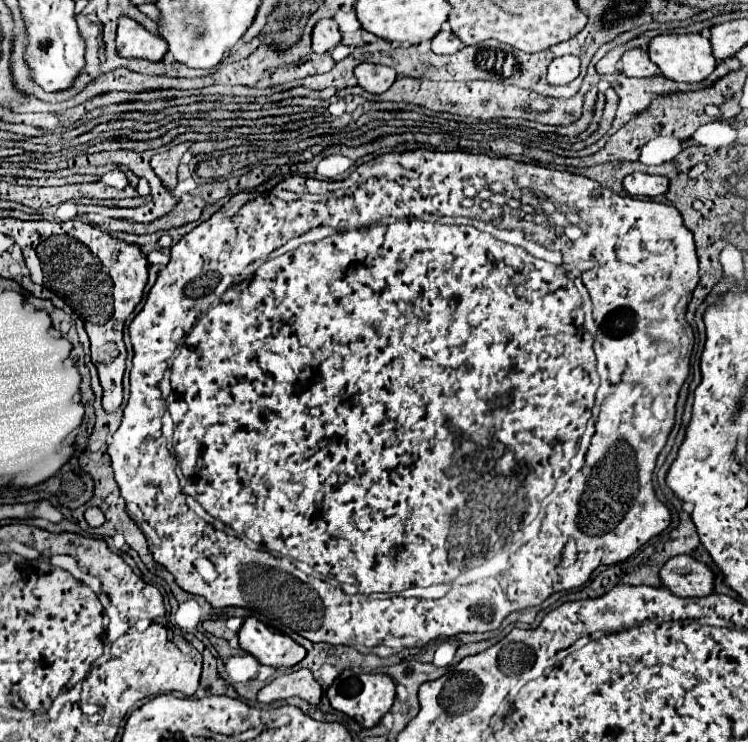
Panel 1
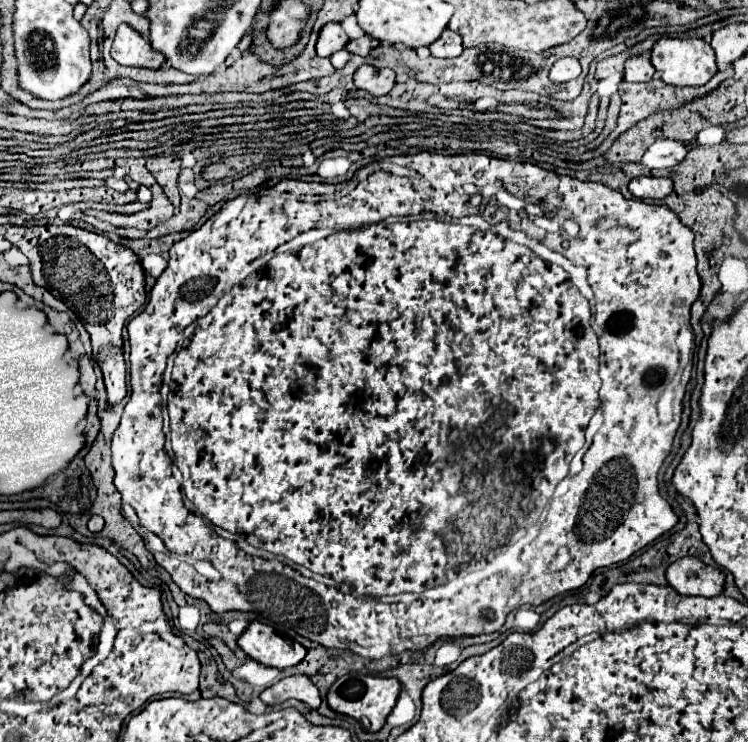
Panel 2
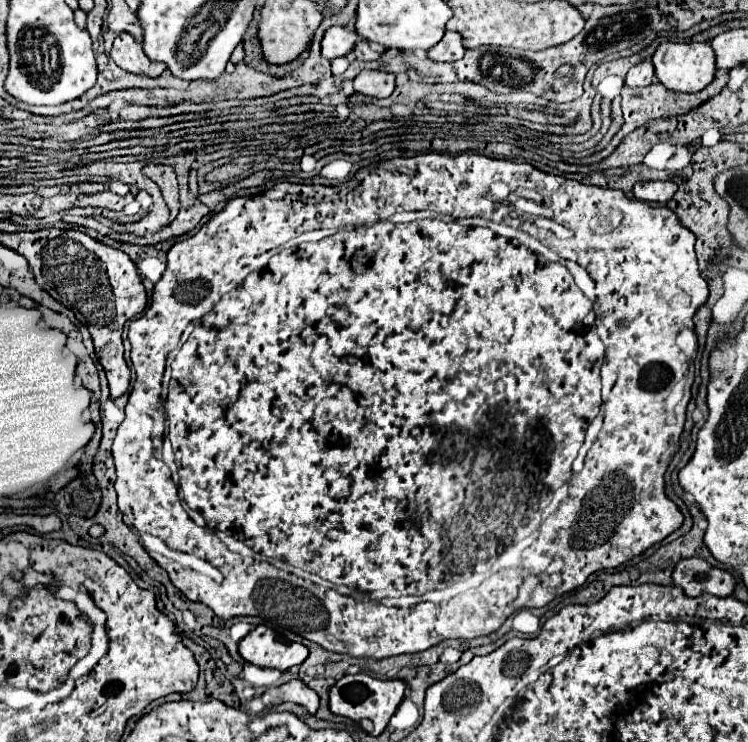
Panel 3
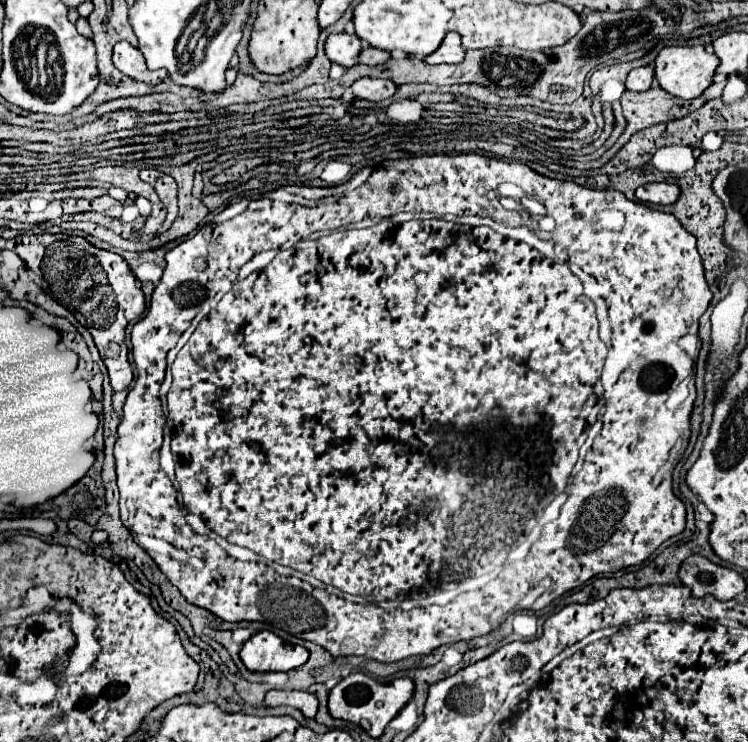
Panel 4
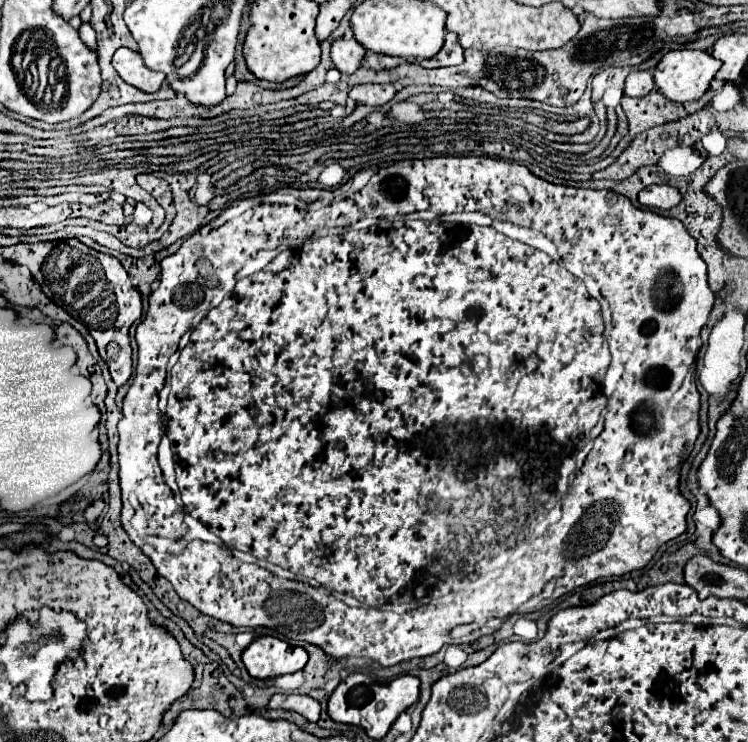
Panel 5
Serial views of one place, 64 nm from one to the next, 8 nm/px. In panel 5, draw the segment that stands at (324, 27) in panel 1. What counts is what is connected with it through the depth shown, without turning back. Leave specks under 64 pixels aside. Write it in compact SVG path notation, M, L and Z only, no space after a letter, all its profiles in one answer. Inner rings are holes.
M340 38L332 44L332 60L336 70L340 70L342 74L354 74L360 68L364 54L366 50L360 48L354 38Z

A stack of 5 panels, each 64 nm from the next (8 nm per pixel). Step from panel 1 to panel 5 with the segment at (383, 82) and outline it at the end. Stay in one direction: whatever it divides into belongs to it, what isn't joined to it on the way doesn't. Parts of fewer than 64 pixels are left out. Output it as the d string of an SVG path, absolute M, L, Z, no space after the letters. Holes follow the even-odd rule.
M360 84L350 90L350 98L366 106L384 106L394 98L396 90L392 84Z

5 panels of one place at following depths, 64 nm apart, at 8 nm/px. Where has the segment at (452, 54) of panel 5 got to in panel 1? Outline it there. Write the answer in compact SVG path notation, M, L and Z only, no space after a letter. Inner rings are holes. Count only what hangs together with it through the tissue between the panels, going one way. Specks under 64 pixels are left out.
M450 28L440 30L438 36L432 38L432 52L434 52L434 54L450 56L450 54L458 52L460 48L462 48L462 42L460 42L460 38L458 38Z

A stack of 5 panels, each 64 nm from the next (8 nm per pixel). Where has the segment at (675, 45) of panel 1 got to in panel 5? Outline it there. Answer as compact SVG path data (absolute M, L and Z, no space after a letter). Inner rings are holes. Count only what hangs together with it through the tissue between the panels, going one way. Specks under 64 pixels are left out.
M670 50L664 54L660 64L654 68L654 84L658 86L658 92L662 92L672 102L690 102L698 100L708 88L716 72L720 70L720 60L716 60L710 52L702 50Z

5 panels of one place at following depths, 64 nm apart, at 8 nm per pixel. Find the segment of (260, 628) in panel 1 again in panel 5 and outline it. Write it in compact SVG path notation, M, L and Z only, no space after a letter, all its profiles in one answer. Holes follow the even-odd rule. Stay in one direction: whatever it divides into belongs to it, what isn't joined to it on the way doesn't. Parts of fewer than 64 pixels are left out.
M274 636L256 638L242 654L242 662L252 678L270 680L298 672L308 662L308 652Z

